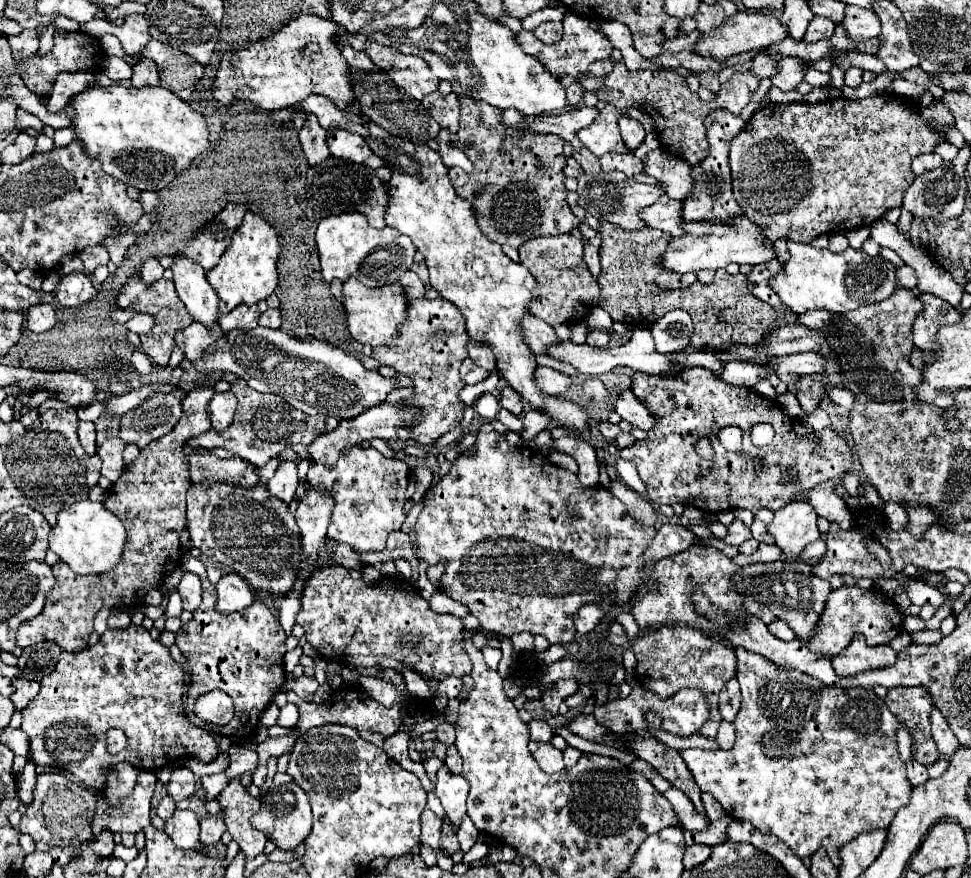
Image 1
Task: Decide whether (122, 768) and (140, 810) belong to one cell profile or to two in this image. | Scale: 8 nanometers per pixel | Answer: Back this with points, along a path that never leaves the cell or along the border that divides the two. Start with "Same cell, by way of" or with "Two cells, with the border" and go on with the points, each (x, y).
Two cells, with the border (102, 791), (109, 805), (113, 807), (118, 805), (133, 794), (139, 771)

